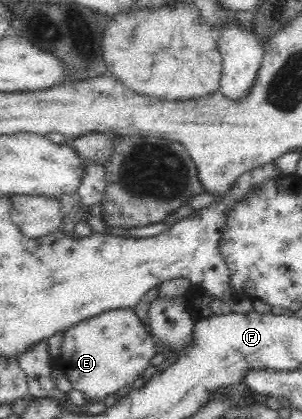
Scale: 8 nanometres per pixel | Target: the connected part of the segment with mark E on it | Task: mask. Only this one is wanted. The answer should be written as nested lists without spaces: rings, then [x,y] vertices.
[[[133,308],[112,310],[82,320],[65,330],[60,354],[52,360],[56,369],[66,375],[72,384],[72,389],[83,393],[85,401],[90,403],[104,402],[110,393],[122,393],[129,390],[129,386],[136,381],[138,375],[142,375],[144,369],[151,365],[150,361],[158,350],[155,345],[156,340],[142,326],[142,322],[134,314]]]

